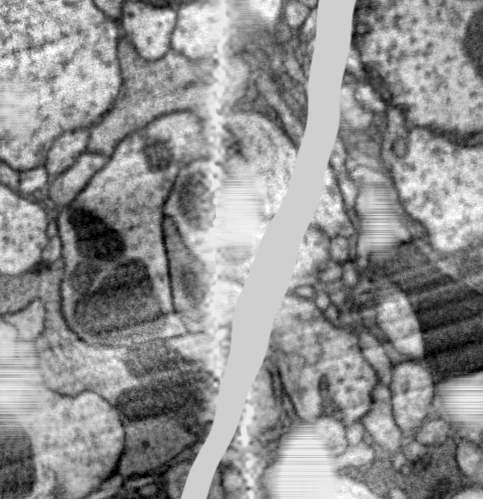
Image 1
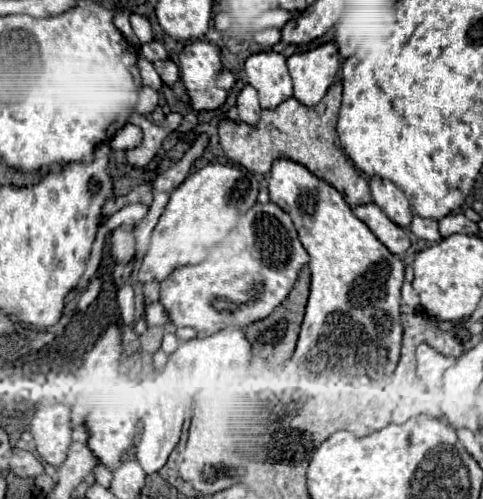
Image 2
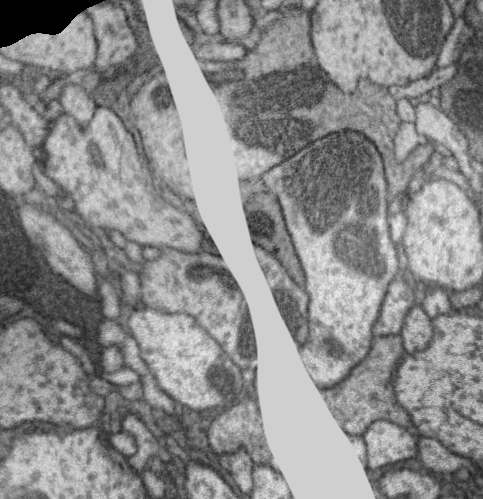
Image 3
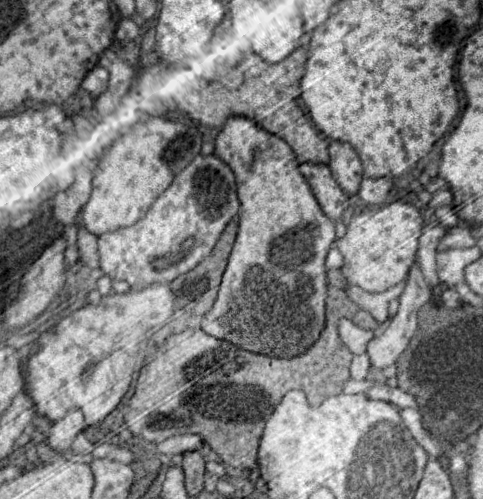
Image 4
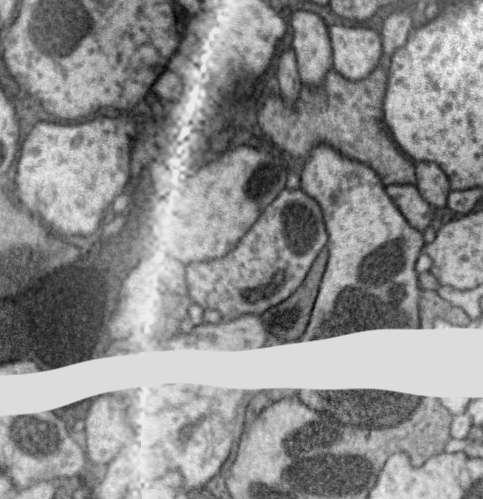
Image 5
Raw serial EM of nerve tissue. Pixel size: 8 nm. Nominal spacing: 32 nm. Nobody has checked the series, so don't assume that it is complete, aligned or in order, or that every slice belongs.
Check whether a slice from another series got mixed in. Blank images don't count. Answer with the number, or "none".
none

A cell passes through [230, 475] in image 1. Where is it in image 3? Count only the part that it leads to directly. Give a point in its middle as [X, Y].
[205, 14]

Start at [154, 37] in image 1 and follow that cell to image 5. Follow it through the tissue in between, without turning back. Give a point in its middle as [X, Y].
[354, 52]

